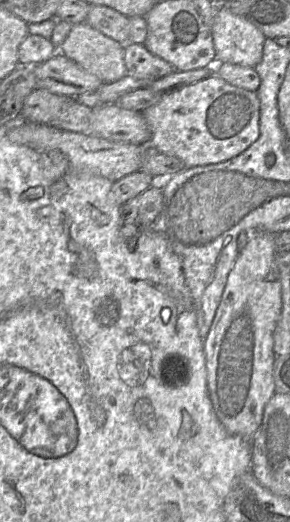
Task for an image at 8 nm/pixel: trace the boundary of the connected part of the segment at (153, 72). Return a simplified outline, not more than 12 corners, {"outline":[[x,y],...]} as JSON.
{"outline":[[143,44],[124,46],[127,75],[155,81],[175,72]]}

